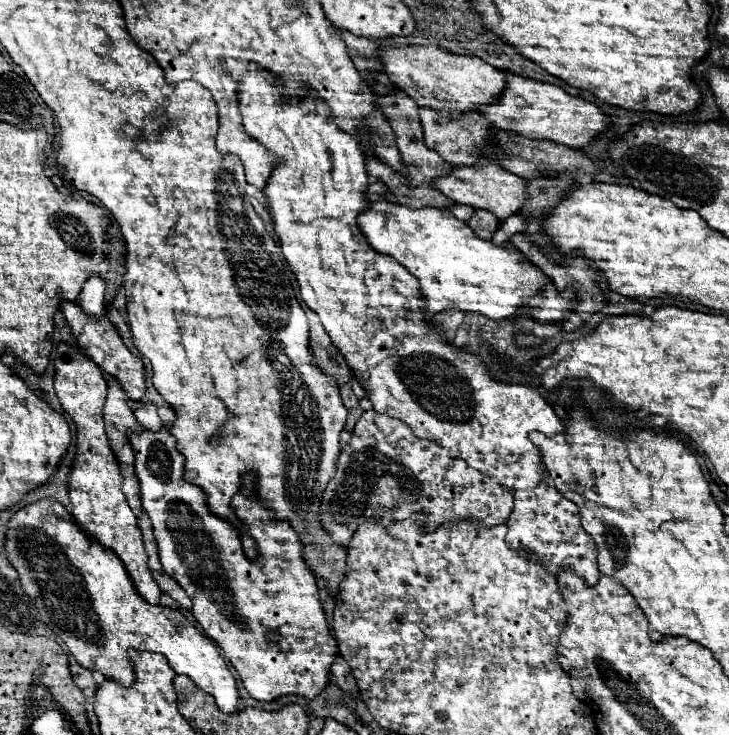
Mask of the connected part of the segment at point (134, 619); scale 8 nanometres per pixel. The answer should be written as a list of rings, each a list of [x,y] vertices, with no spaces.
[[[40,500],[14,514],[8,522],[6,554],[20,574],[22,590],[36,602],[44,624],[64,640],[82,668],[118,680],[122,686],[132,686],[134,664],[128,650],[158,652],[168,658],[176,674],[190,676],[198,688],[210,694],[218,710],[224,710],[224,714],[242,710],[236,680],[218,646],[192,626],[182,612],[144,602],[120,558],[82,534],[58,502]]]

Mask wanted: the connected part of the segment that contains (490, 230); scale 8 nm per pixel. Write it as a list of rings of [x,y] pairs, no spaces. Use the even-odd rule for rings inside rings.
[[[476,210],[474,216],[468,220],[468,224],[470,224],[470,228],[472,228],[478,236],[482,236],[482,238],[486,238],[486,240],[490,240],[492,234],[498,230],[498,218],[494,218],[494,216],[492,216],[490,212],[486,212],[486,210]]]

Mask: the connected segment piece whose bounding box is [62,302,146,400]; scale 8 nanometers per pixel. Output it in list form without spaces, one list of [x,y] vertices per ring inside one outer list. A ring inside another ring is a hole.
[[[64,302],[62,304],[62,312],[66,316],[66,322],[76,338],[76,344],[78,348],[90,358],[94,360],[102,372],[110,374],[112,378],[116,378],[122,386],[122,390],[128,394],[130,400],[142,400],[144,392],[146,392],[146,386],[144,386],[144,364],[138,356],[134,356],[122,342],[122,338],[118,336],[116,328],[112,326],[112,322],[108,320],[108,316],[102,316],[102,318],[92,318],[92,316],[86,316],[80,308],[80,304],[76,302]]]

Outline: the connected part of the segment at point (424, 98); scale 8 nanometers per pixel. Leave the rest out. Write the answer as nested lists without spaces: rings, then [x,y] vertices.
[[[440,46],[386,48],[380,52],[380,60],[390,80],[418,106],[440,110],[448,118],[459,118],[462,113],[494,104],[506,86],[506,74],[502,70],[496,70],[480,58],[452,54]]]

